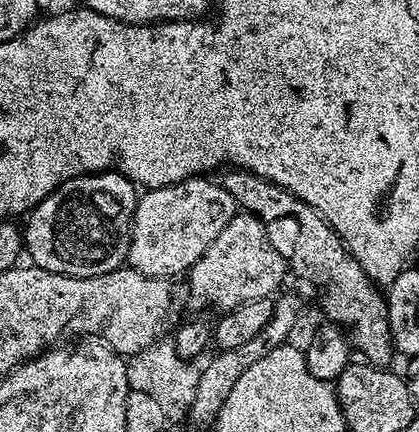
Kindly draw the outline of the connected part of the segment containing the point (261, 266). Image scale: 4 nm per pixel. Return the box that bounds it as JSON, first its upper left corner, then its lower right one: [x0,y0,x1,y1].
[187,212,287,312]

